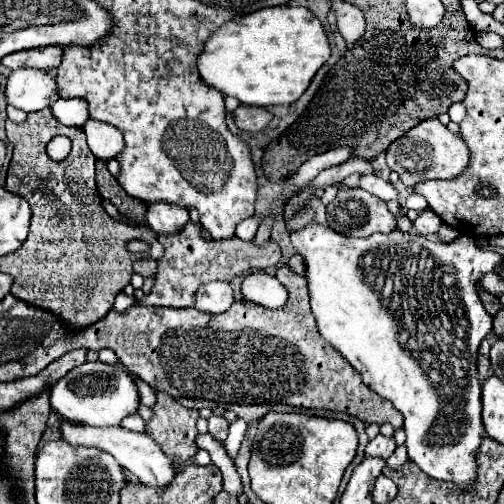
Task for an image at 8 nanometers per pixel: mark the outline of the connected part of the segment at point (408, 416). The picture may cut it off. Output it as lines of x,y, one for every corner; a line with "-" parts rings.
312,223
310,227
304,227
296,233
292,233
292,245
298,249
298,253
306,261
306,279
308,279
308,289
310,289
310,305
312,313
318,323
320,335
336,349
340,351
348,363
362,375
364,385
368,385
372,391
376,391
380,397
386,397
392,401
392,405
404,415
404,431
406,431
406,447
408,447
408,457
432,479
438,481
452,481
460,491
472,491
476,485
476,455
484,437
484,425
482,425
482,399
480,399
480,381
478,381
478,349
480,341
492,331
492,317
484,311
480,299
476,297
476,287
474,281
480,279
484,273
494,271
494,267
502,261
502,255
488,251
488,249
478,249
474,245
474,239
470,235
460,235
450,243
442,243
436,239
426,239
416,233
404,233
404,231
392,231
392,233
374,233
368,239
348,239
340,237
340,233

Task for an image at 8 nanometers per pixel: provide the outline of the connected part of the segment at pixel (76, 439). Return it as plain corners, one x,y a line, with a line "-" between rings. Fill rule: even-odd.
64,421
62,425
62,439
70,441
72,445
84,445
84,447
98,447
110,455
114,455
114,459
126,467
128,471
132,471
142,485
146,487
154,487
154,489
166,489
170,487
172,479
174,479
174,467
172,461
164,455
164,451
160,449
160,445
148,435
148,433
134,433
134,431
126,431
122,427
112,427
112,429
96,429
96,427
88,427
88,425
76,425
70,421

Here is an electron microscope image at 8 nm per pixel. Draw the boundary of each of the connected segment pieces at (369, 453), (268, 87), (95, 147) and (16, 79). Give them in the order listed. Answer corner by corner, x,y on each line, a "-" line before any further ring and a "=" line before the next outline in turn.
378,435
366,445
366,457
382,457
388,459
396,449
396,441
392,437
=
266,7
248,15
240,15
224,23
212,33
198,57
198,75
204,85
216,89
224,97
236,97
244,105
284,105
302,97
316,71
328,61
330,45
320,21
304,7
=
88,119
84,125
88,135
88,147
98,159
118,159
122,153
122,131
96,119
=
16,69
6,83
6,103
22,111
40,111
60,99
56,77
46,69

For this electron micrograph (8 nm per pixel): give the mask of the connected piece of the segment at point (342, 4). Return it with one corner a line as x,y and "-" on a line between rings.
330,1
330,9
336,15
338,31
346,39
348,47
352,47
358,41
358,37
362,37
364,33
364,15
360,7
348,1

